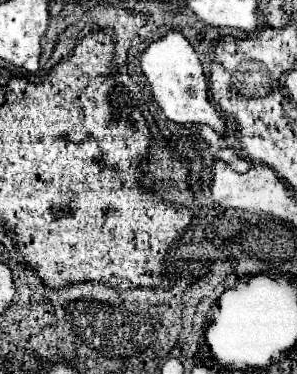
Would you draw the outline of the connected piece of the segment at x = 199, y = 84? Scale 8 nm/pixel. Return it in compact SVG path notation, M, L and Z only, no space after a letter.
M169 32L161 40L149 44L147 50L141 54L141 70L145 74L145 79L149 81L151 91L155 92L155 100L163 104L163 113L167 119L178 124L208 125L217 134L227 132L226 120L207 96L207 82L203 76L199 56L181 32Z

